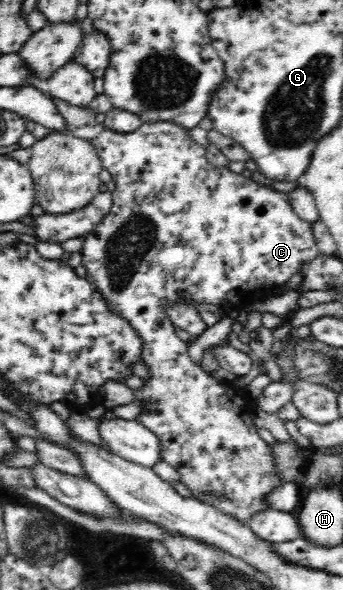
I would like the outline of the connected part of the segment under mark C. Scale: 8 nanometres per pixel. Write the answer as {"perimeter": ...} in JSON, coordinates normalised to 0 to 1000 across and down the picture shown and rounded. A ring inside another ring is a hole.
{"perimeter":[[[149,164],[149,168],[160,171],[166,186],[178,192],[178,197],[184,197],[192,207],[195,219],[184,219],[181,224],[242,237],[257,237],[277,249],[289,263],[297,285],[324,295],[329,308],[338,312],[338,320],[327,325],[329,342],[324,356],[312,361],[312,366],[300,368],[294,380],[283,381],[265,397],[254,397],[236,403],[242,408],[242,422],[233,425],[233,434],[242,441],[236,449],[254,456],[251,473],[294,497],[294,503],[306,507],[315,524],[370,542],[373,549],[399,561],[399,566],[417,578],[411,615],[434,625],[440,641],[420,644],[417,654],[391,661],[391,678],[414,681],[420,692],[426,692],[397,708],[397,714],[423,720],[423,725],[431,725],[461,739],[469,751],[466,780],[487,783],[487,786],[496,786],[522,800],[522,814],[557,832],[563,846],[636,861],[650,871],[685,881],[726,888],[726,881],[738,878],[738,871],[781,863],[781,851],[776,851],[778,837],[790,837],[802,827],[825,824],[828,819],[819,815],[819,808],[813,808],[813,802],[808,802],[808,792],[802,792],[802,781],[796,781],[796,761],[790,761],[784,751],[761,744],[761,739],[749,734],[749,724],[732,712],[714,712],[714,715],[708,715],[708,708],[726,708],[726,705],[720,705],[720,702],[714,702],[714,705],[703,702],[708,681],[703,681],[700,664],[694,661],[673,661],[668,654],[650,654],[650,651],[638,647],[638,642],[627,642],[627,639],[615,639],[615,636],[598,632],[583,620],[574,620],[574,617],[557,610],[557,603],[551,603],[551,597],[545,595],[545,581],[519,575],[510,564],[513,553],[504,549],[504,544],[499,544],[499,537],[481,531],[475,519],[534,515],[536,505],[531,505],[531,498],[539,497],[554,514],[621,515],[636,520],[644,520],[644,517],[668,517],[685,522],[691,529],[708,527],[714,519],[749,514],[764,507],[764,498],[773,498],[773,492],[825,483],[892,446],[910,444],[918,437],[933,434],[936,429],[913,398],[910,380],[880,373],[878,368],[866,364],[843,342],[843,331],[837,331],[834,325],[816,325],[796,320],[790,315],[755,312],[738,307],[732,300],[714,300],[697,292],[671,290],[647,278],[627,281],[609,276],[603,273],[598,249],[557,236],[557,229],[545,225],[548,217],[522,214],[504,205],[449,205],[417,207],[414,212],[388,224],[335,224],[312,217],[303,208],[283,207],[277,202],[280,192],[259,181],[213,180],[169,166]]]}

